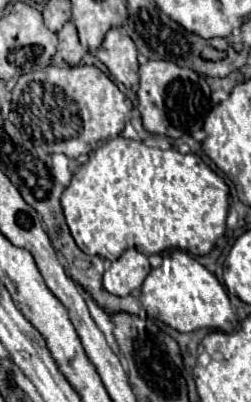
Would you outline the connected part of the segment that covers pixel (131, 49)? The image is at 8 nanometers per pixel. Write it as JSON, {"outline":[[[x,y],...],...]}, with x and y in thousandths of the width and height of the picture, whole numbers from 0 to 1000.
{"outline":[[[438,72],[382,127],[382,142],[430,167],[446,192],[502,216],[534,216],[550,206],[542,137],[550,127],[534,102],[486,72]]]}

